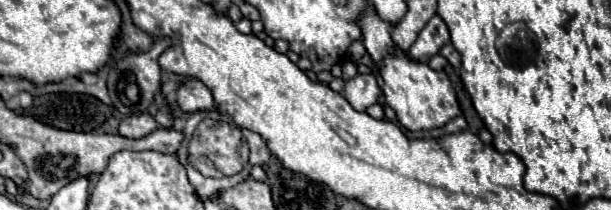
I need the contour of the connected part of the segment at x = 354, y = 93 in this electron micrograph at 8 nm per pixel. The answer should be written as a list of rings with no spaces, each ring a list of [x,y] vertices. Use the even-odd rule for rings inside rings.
[[[364,73],[364,75],[356,75],[354,79],[346,81],[344,93],[346,101],[356,109],[356,111],[366,111],[370,105],[374,105],[378,101],[380,95],[380,87],[376,81],[374,73]]]

